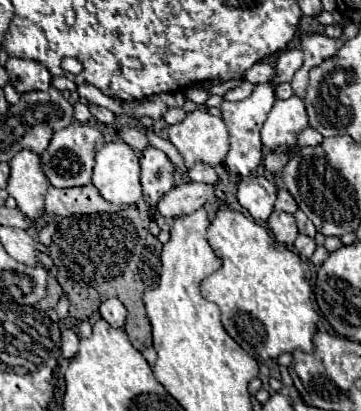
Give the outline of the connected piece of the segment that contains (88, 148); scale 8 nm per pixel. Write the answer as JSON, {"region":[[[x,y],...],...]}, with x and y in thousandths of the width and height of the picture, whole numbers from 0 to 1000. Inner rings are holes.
{"region":[[[205,294],[183,314],[166,314],[161,324],[150,324],[133,363],[111,377],[116,411],[133,431],[133,440],[150,455],[227,455],[227,450],[244,450],[249,431],[255,431],[255,406],[260,406],[260,377],[266,377],[271,358],[283,358],[283,353],[288,353],[288,328],[266,309],[227,304],[227,299]]]}

